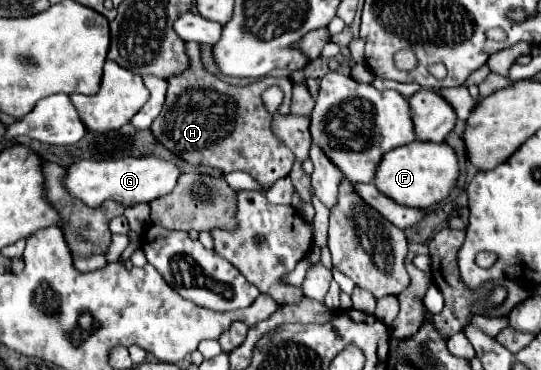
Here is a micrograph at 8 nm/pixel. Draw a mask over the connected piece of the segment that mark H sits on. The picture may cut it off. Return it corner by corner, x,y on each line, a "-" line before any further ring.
186,43
186,55
188,69
168,77
164,109
150,127
154,139
190,165
214,167
222,173
246,171
264,189
280,177
286,177
294,165
294,157
292,151
288,151
286,145
280,143
272,133
272,113
264,109
262,93
268,87
278,85
284,91
284,101
278,107
278,113
286,115
290,113
292,81
288,77
264,77
250,85
234,87
204,71
198,43

